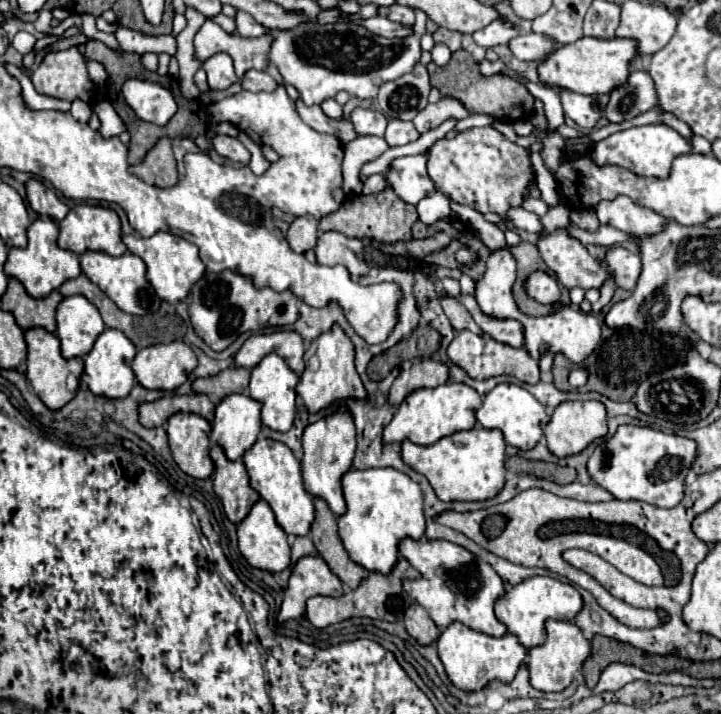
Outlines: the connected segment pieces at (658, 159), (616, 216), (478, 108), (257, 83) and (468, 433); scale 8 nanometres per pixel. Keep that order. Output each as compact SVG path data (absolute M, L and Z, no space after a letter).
M647 124L647 126L633 126L621 132L611 134L609 138L597 142L591 152L589 158L597 164L597 166L621 166L627 168L639 176L655 176L655 178L667 178L671 172L671 164L677 156L681 154L689 154L691 152L691 144L671 126L667 124Z
M617 196L615 200L601 200L595 206L595 214L601 224L609 224L635 236L649 236L649 232L657 232L657 228L665 224L663 216L655 214L649 208L633 204L627 196Z
M465 50L453 52L447 66L437 66L437 64L429 62L427 70L431 76L431 86L439 88L441 96L457 96L457 100L461 100L465 104L465 108L469 108L473 114L489 114L497 120L503 120L503 110L505 110L505 120L509 120L509 122L529 120L533 116L535 98L527 92L527 88L523 88L521 84L517 84L515 80L511 80L505 74L483 76L479 72L479 66L475 64L475 60Z
M263 70L245 72L241 84L243 84L243 90L249 90L249 92L271 92L273 88L277 88L277 82Z
M475 426L441 438L431 446L419 446L405 440L401 444L401 456L407 466L429 480L443 502L489 500L505 486L505 440L499 430Z

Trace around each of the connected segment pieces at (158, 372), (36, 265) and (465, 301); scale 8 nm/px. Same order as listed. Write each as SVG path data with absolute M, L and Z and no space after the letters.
M177 340L141 348L133 358L133 372L141 386L149 390L175 390L197 366L197 358L189 344Z
M37 218L29 226L29 232L27 232L27 236L29 236L27 248L11 248L9 250L9 256L7 256L7 262L5 262L5 272L11 278L21 280L21 284L25 286L25 290L33 298L47 296L49 292L57 290L65 280L81 274L79 256L75 252L71 252L71 250L59 248L57 246L57 234L59 234L59 228L51 218Z
M461 294L459 296L461 304L471 312L473 320L479 324L479 328L489 334L491 338L495 338L497 342L501 344L507 344L507 346L513 346L513 348L521 348L523 346L523 324L517 322L517 320L497 320L497 318L491 318L491 316L485 316L475 300L475 296L469 296L469 294Z

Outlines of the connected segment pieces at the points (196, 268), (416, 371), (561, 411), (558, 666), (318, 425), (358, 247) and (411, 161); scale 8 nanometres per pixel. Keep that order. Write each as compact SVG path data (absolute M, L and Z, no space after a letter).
M157 232L151 238L131 234L131 236L123 236L123 242L131 254L139 256L145 262L147 278L149 278L151 286L155 288L157 296L165 302L177 304L177 302L185 300L189 296L193 284L199 278L203 278L203 274L205 274L205 264L199 258L199 248L181 236L173 236L169 232Z
M431 358L409 364L393 382L389 390L389 404L399 406L407 394L417 388L433 388L445 384L449 380L449 368L443 362L435 362Z
M585 400L585 402L563 402L555 408L549 424L545 424L543 434L547 438L547 448L559 456L573 456L579 454L583 448L587 448L595 438L601 438L607 434L607 416L605 406L597 400Z
M547 620L545 628L547 628L545 644L529 650L529 662L527 662L529 682L533 688L537 688L541 692L561 692L571 684L573 674L577 670L581 670L581 664L591 654L591 644L573 622Z
M339 406L333 414L305 426L303 430L303 482L305 490L317 498L323 498L335 516L345 514L345 498L341 490L341 476L351 470L355 456L355 424L347 406Z
M323 232L317 240L315 254L317 262L323 266L343 264L353 280L369 272L363 258L363 242L359 238L349 238L341 232Z
M427 152L393 160L391 168L387 170L387 180L389 186L395 188L397 196L409 204L417 204L437 190L435 182L427 174Z

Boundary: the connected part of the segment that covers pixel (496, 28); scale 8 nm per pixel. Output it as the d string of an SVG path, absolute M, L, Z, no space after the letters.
M495 20L493 24L473 32L473 40L475 44L483 46L483 48L493 48L499 44L507 44L511 38L515 38L519 34L519 26L513 24L511 20Z

